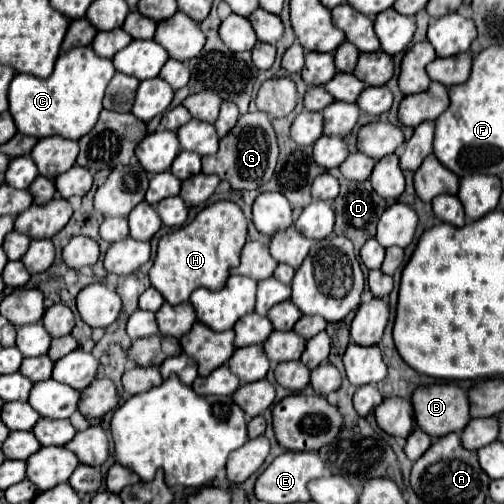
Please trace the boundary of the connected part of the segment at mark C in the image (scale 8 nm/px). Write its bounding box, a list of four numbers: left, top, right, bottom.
[9,46,113,140]

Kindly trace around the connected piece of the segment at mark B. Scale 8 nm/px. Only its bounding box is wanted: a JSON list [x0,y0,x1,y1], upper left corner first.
[411,384,471,438]

